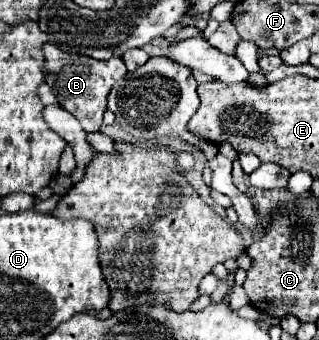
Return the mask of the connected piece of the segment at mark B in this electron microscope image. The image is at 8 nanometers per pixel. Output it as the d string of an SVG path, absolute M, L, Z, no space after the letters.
M51 42L43 44L43 56L45 56L45 82L51 86L57 104L71 112L81 122L85 132L99 132L103 124L103 112L107 110L107 96L113 84L127 74L123 60L117 56L109 60L93 60L89 56L63 52L55 48Z

